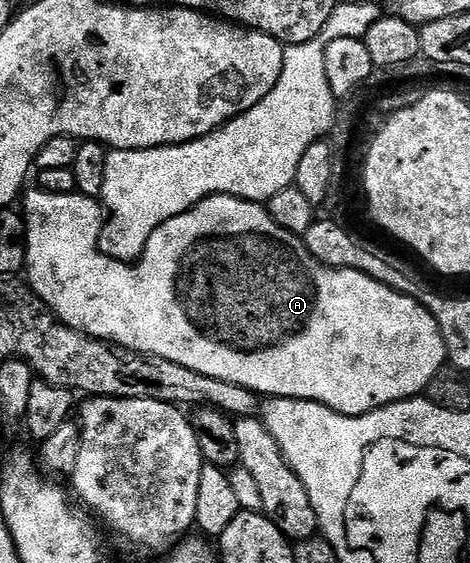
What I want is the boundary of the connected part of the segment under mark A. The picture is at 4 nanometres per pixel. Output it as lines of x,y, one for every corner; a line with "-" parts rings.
33,191
25,193
27,196
26,212
24,211
26,221
24,276
31,290
54,311
55,316
70,328
75,328
77,332
95,336
97,340
107,340
110,344
119,344
120,347
133,352
168,358
168,362
188,366
188,370
196,370
196,374
204,374
208,378
236,382
236,386
244,386
258,393
262,398
315,400
318,404
328,406
333,412
345,416
363,416
376,408
421,397
432,382
432,378
436,378
436,374
443,371
447,363
446,343
442,331
424,305
413,300
411,296
403,296
401,292
390,287
389,283
382,281
381,284
381,279
366,276
356,270
340,270
324,266
319,260
312,258
305,239
284,230
284,226
276,226
276,222
272,222
269,211
261,203
228,195
210,196
200,201
194,208
189,208
184,214
161,224
157,232
152,234
150,247
146,249
144,258
133,264
113,260
98,248
98,239
104,223
104,208
95,197

